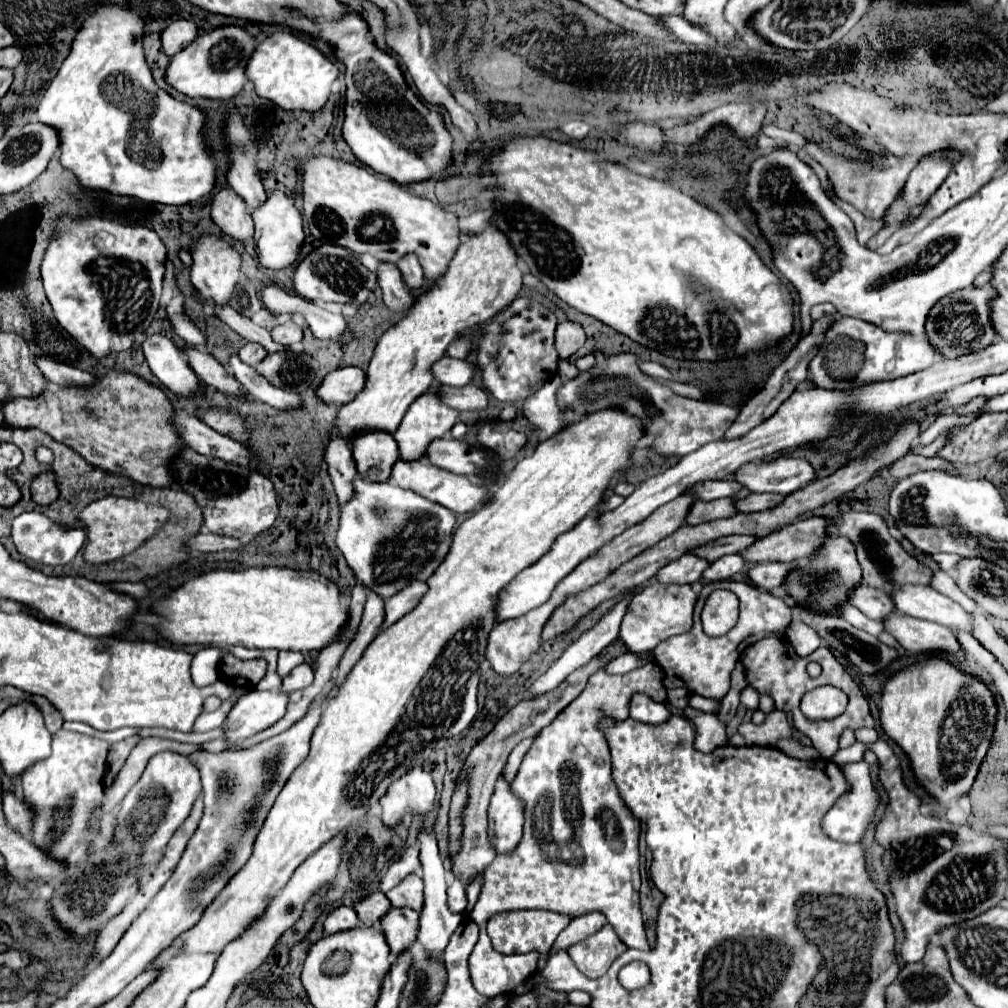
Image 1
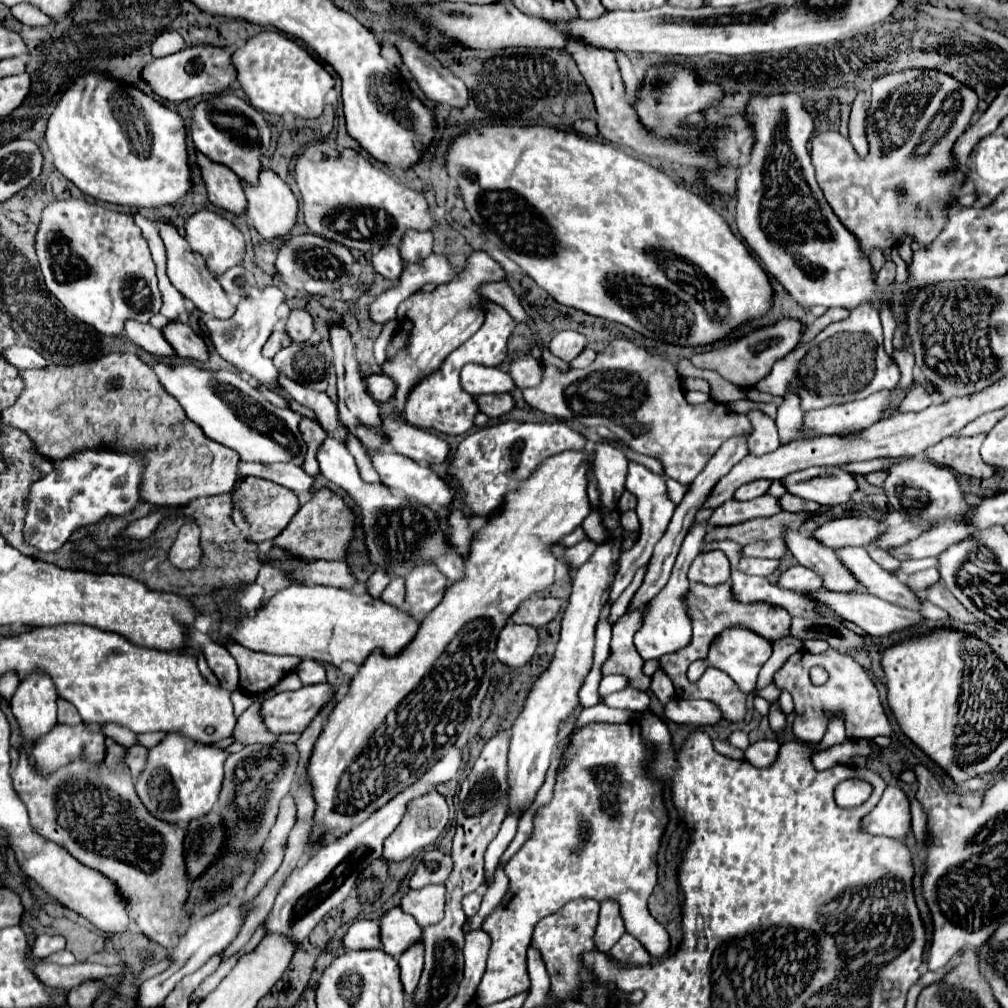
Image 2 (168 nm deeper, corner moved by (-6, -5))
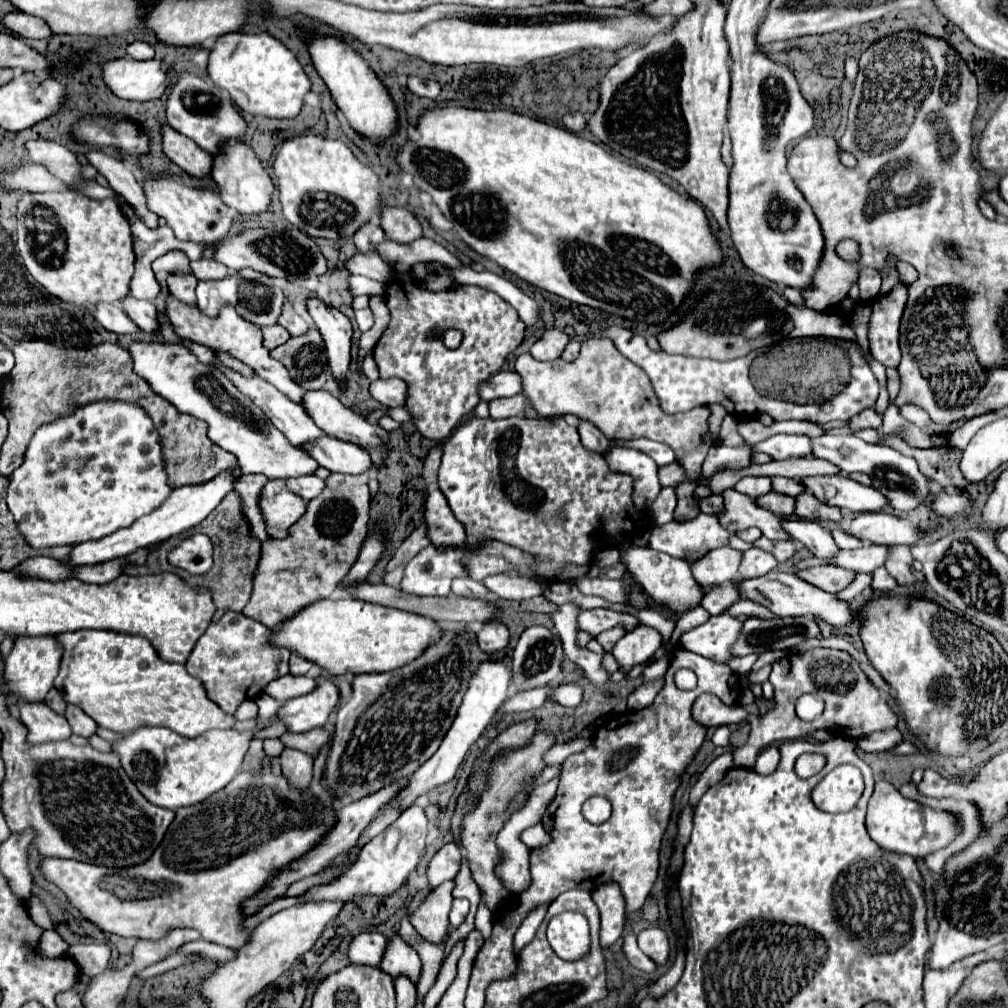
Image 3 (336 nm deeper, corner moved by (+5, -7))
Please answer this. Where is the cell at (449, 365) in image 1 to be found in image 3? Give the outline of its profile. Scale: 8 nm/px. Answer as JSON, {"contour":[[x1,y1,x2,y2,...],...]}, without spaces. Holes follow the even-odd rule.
{"contour":[[499,371,499,373,491,375,479,387,481,401,491,401,491,399,499,399,499,397,513,397,517,393,521,393,521,379,517,373,511,373,511,371]]}

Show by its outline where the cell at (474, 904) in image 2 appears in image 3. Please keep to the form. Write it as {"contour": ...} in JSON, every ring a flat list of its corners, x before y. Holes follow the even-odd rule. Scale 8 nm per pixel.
{"contour":[[453,899,453,907,451,907,451,913,449,913,451,925,457,929,465,921,467,913,469,913,469,901,467,899]]}

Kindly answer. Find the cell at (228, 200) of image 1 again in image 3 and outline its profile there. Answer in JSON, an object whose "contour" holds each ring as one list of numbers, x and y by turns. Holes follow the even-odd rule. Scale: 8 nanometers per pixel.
{"contour":[[169,125,163,127,163,151,187,175,191,175,195,179,211,177,213,157,207,151,203,151,201,147,197,147,185,135,173,131]]}

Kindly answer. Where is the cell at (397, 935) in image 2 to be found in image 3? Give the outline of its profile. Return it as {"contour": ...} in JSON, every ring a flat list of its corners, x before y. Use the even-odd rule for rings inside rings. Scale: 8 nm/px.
{"contour":[[395,933,389,939,389,947,385,951,385,959,381,961,381,969,391,977,407,975,413,983,417,983,421,961,419,961,419,955,413,953,413,947,399,933]]}

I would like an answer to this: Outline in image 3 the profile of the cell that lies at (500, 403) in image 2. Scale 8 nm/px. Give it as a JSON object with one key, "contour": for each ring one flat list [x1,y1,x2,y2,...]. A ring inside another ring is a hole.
{"contour":[[513,395,507,399,493,399,489,401,489,413,493,419,505,419,513,415,523,415,527,399,523,395]]}

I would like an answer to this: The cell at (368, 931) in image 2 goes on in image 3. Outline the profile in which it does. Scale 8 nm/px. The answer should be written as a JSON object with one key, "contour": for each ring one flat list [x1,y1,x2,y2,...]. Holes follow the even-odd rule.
{"contour":[[363,931,353,937,349,943,349,959,355,965,371,965,379,967,381,957,385,953,387,937,377,931]]}

